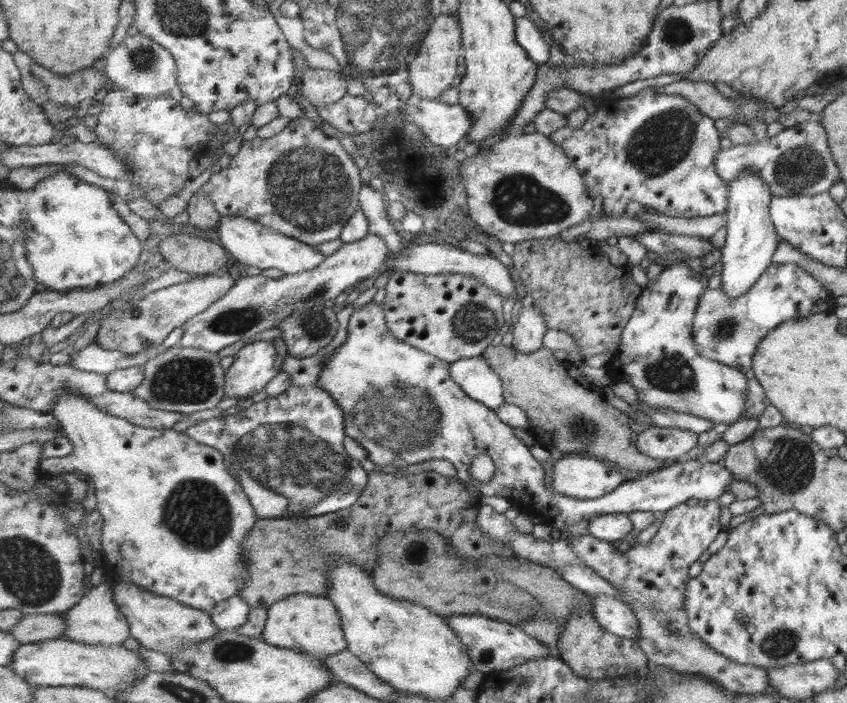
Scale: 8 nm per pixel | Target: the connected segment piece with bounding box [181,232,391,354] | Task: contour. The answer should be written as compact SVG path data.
M369 233L361 240L347 242L329 255L323 264L312 271L297 274L284 273L278 279L262 275L241 275L223 298L211 303L206 311L190 318L184 327L181 346L202 348L218 354L226 346L240 340L253 338L260 332L275 328L291 318L297 311L308 314L313 308L323 306L325 302L337 298L342 292L350 292L364 280L377 277L388 270L390 248L381 236Z

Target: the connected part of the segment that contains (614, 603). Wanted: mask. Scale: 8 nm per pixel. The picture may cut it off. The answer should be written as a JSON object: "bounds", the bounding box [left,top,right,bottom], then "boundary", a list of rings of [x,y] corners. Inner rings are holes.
{"bounds":[593,594,641,642],"boundary":[[[604,594],[593,597],[595,621],[615,636],[638,642],[641,638],[641,621],[636,612],[621,599]]]}

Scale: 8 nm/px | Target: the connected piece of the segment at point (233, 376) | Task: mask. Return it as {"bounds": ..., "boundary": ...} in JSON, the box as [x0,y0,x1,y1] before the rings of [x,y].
{"bounds":[225,341,284,398],"boundary":[[[253,341],[244,346],[235,356],[234,361],[226,370],[225,396],[227,398],[242,398],[261,392],[281,371],[284,358],[279,356],[273,341]]]}

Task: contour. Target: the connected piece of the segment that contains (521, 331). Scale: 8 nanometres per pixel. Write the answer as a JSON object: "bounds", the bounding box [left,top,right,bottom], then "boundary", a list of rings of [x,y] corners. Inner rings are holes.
{"bounds":[512,305,549,354],"boundary":[[[525,305],[520,310],[518,321],[514,326],[512,345],[525,354],[537,352],[545,347],[543,337],[549,329],[541,312],[531,305]]]}

